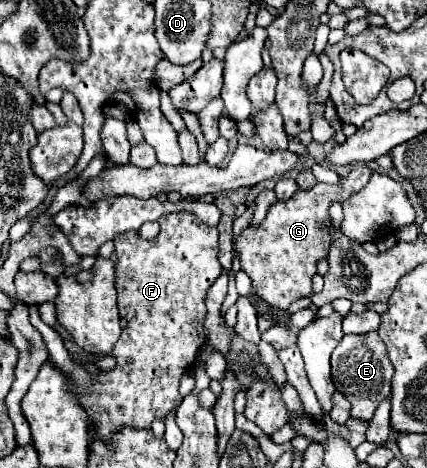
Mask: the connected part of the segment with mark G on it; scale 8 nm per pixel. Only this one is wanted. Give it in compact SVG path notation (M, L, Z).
M363 164L353 168L349 176L343 178L339 184L317 182L313 188L299 190L297 194L293 194L293 198L285 202L275 202L269 208L265 222L257 230L243 230L243 234L235 240L241 268L249 274L257 294L265 302L287 310L291 302L303 296L313 296L311 280L317 274L317 262L327 258L331 250L331 232L327 230L329 206L335 202L343 204L345 200L349 200L369 182L369 176L371 168Z

